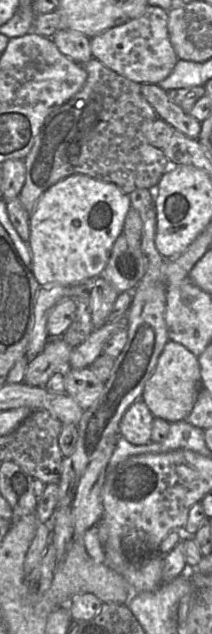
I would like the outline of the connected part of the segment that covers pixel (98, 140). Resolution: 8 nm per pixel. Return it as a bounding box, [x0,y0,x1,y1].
[18,57,170,213]

